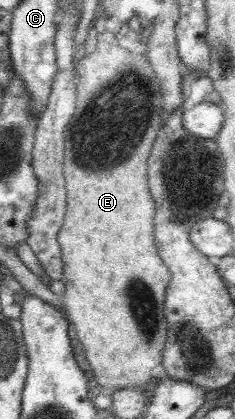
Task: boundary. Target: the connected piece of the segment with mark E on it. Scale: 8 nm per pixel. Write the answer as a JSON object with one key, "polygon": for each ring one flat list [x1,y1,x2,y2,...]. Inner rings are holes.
{"polygon":[[107,29,98,33,91,41,90,50,74,65,78,73,76,108,64,131,62,165,67,181,67,211,58,233,65,279,65,293,61,299,65,309,61,311,68,324,75,327,95,382,107,392,139,387,150,389,154,385,153,369,162,363,167,343,164,303,171,279,171,272,157,257,155,249,153,215,156,206,147,179,148,157,162,127,162,87,147,56,126,50,117,40,117,35]]}

